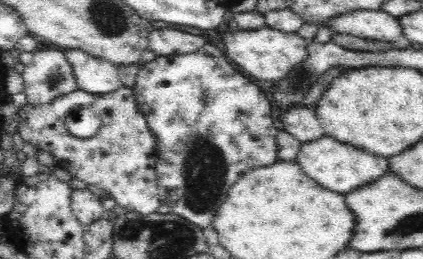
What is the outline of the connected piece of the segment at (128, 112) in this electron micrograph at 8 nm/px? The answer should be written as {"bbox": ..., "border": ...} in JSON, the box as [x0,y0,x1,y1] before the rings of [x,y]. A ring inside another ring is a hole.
{"bbox":[17,86,159,216],"border":[[[121,86],[107,94],[73,90],[49,103],[23,105],[18,109],[17,122],[18,135],[24,142],[52,154],[57,165],[67,170],[71,177],[85,184],[95,184],[126,211],[147,216],[159,208],[155,137],[137,106],[134,89]],[[81,107],[90,107],[101,117],[101,126],[91,138],[77,138],[65,126],[65,118],[77,114]]]}

